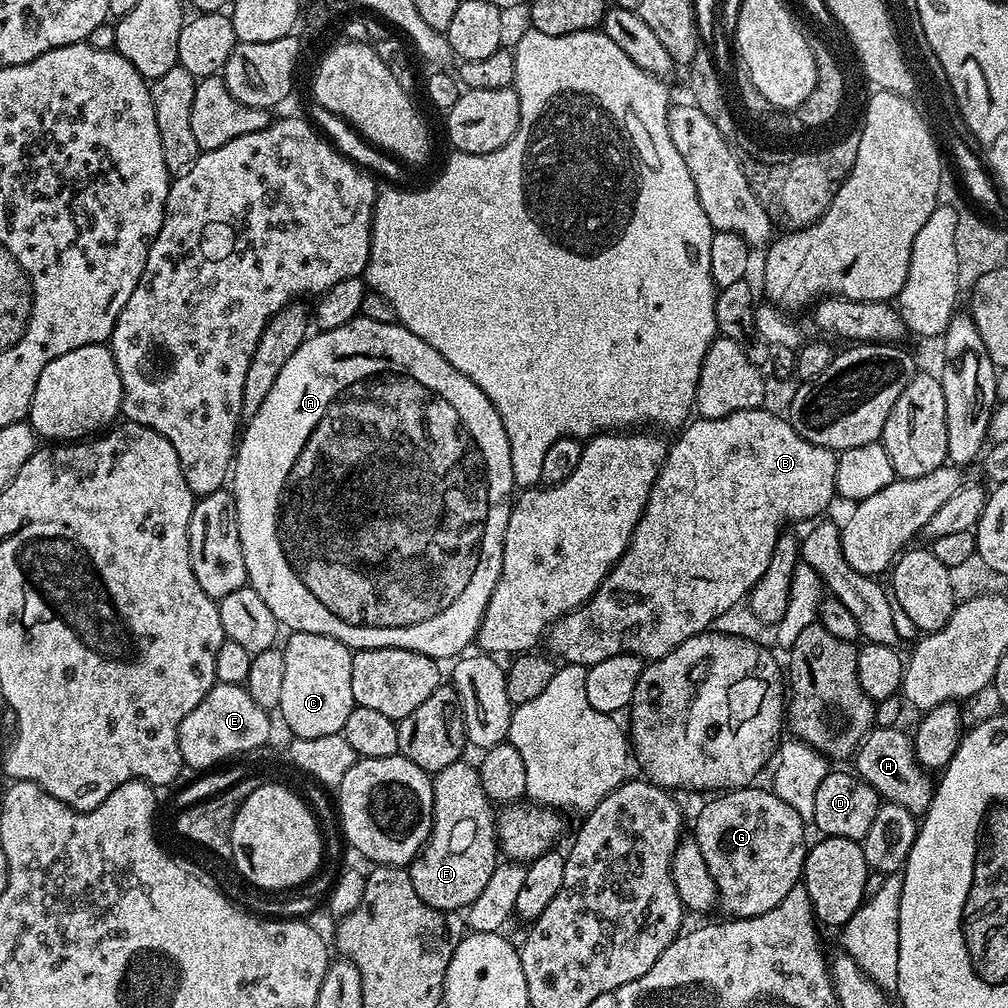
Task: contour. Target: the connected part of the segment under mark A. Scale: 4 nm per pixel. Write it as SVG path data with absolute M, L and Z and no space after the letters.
M357 316L346 326L338 326L338 330L329 332L317 331L309 335L307 340L290 354L286 366L282 366L282 371L278 373L278 378L274 386L270 386L270 394L266 394L266 402L243 425L242 435L239 437L234 463L230 469L230 491L232 497L236 499L236 509L238 510L238 538L242 542L242 558L246 558L246 574L248 584L258 594L262 594L262 602L270 606L270 614L281 625L284 624L292 632L309 632L310 634L326 634L338 642L342 642L346 647L359 650L362 648L401 648L402 650L414 650L418 654L426 654L437 662L444 662L447 656L456 658L465 651L467 644L471 645L476 638L476 631L482 622L482 614L486 610L486 602L490 602L490 594L494 594L494 586L498 582L498 574L502 574L502 546L506 538L506 522L512 513L514 503L514 470L510 466L510 444L506 438L506 430L502 426L502 420L498 410L494 410L494 404L462 370L454 370L430 342L422 342L418 334L406 330L398 322L387 324L386 322L374 322L365 316Z

